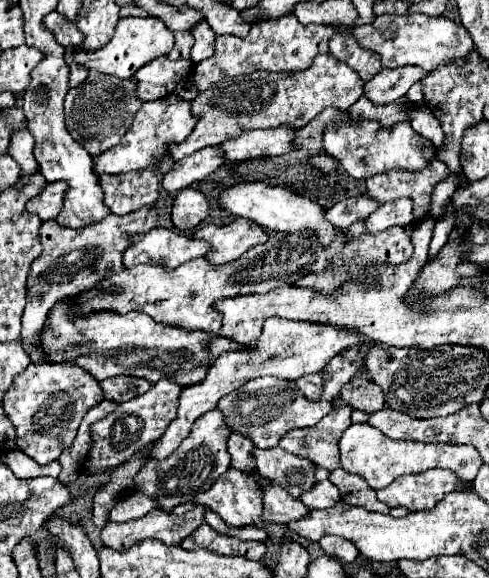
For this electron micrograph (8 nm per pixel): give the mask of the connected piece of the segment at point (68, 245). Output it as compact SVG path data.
M141 208L141 212L131 212L125 216L105 216L99 224L91 224L89 228L65 228L55 220L43 222L39 234L43 252L37 260L33 260L27 276L27 306L23 312L23 328L21 328L21 342L25 350L31 354L37 350L37 336L45 324L45 316L61 296L79 294L81 290L93 288L103 276L121 272L121 256L129 246L129 234L139 234L143 230L151 230L157 226L157 210L155 208Z

